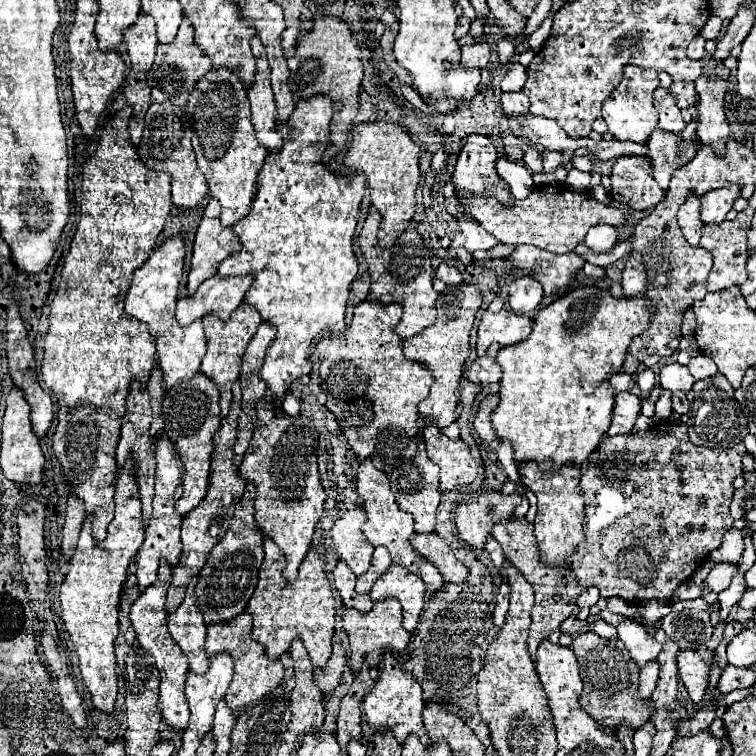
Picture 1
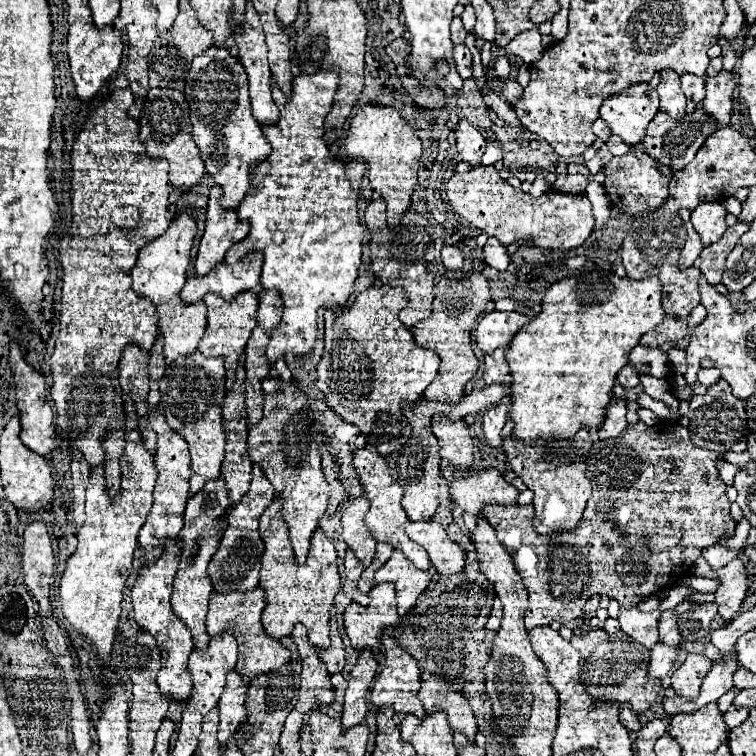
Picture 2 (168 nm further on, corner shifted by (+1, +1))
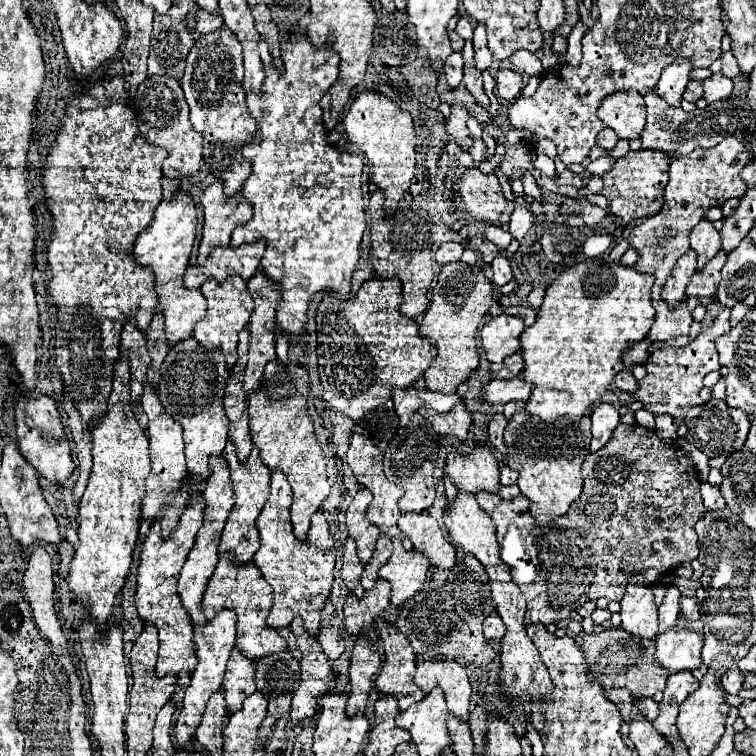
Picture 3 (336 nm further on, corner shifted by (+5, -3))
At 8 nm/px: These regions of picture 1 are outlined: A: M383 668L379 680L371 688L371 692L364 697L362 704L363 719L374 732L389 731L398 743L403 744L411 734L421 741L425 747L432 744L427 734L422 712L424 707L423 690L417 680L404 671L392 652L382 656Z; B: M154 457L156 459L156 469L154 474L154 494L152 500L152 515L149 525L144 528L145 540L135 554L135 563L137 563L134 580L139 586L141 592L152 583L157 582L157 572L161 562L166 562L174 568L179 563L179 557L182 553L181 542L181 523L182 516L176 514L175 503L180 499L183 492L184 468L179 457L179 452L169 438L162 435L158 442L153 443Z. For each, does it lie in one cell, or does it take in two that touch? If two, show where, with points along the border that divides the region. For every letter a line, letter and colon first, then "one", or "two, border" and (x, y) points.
A: one
B: one

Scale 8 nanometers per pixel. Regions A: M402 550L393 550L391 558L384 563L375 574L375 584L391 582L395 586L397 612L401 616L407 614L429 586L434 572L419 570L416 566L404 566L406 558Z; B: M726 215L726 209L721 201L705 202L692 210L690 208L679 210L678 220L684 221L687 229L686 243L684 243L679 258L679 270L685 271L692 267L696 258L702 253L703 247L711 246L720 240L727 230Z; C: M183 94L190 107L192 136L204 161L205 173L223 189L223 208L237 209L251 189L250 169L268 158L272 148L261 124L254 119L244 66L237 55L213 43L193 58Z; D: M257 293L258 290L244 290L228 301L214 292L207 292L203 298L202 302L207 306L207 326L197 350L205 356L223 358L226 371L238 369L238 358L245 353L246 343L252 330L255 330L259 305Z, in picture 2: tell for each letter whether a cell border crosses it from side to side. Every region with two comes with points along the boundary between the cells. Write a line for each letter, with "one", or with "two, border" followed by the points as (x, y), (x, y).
A: one
B: two, border (691, 210), (691, 224), (703, 246)
C: one
D: one

